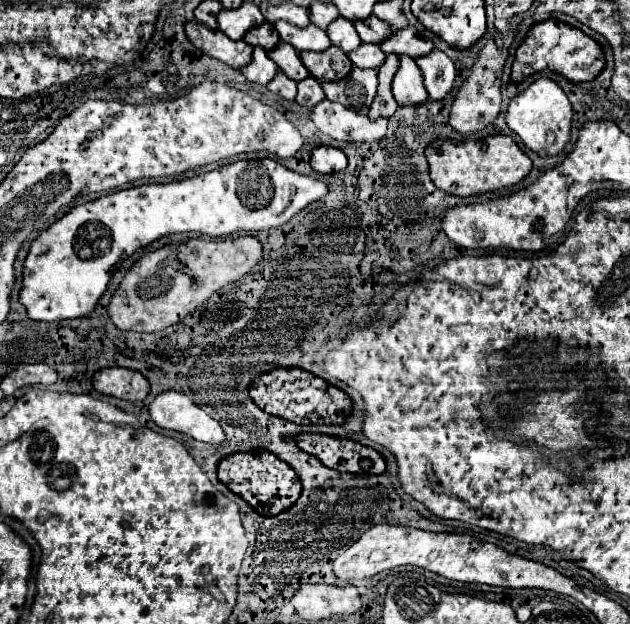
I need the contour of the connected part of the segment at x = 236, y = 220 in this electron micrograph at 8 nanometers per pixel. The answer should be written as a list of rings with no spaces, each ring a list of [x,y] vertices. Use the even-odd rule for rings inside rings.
[[[263,157],[241,159],[237,163],[223,165],[209,173],[201,173],[183,181],[173,181],[165,185],[141,185],[103,195],[91,203],[73,207],[37,239],[33,239],[29,253],[23,261],[23,283],[19,301],[27,309],[29,319],[33,321],[61,321],[83,317],[95,309],[99,297],[107,289],[115,265],[123,257],[135,253],[139,247],[145,247],[147,243],[153,243],[155,239],[167,233],[197,231],[209,237],[227,237],[235,231],[259,231],[279,227],[287,223],[293,215],[297,215],[301,209],[305,209],[309,203],[325,197],[325,193],[327,185],[323,181],[295,173],[279,161]]]

